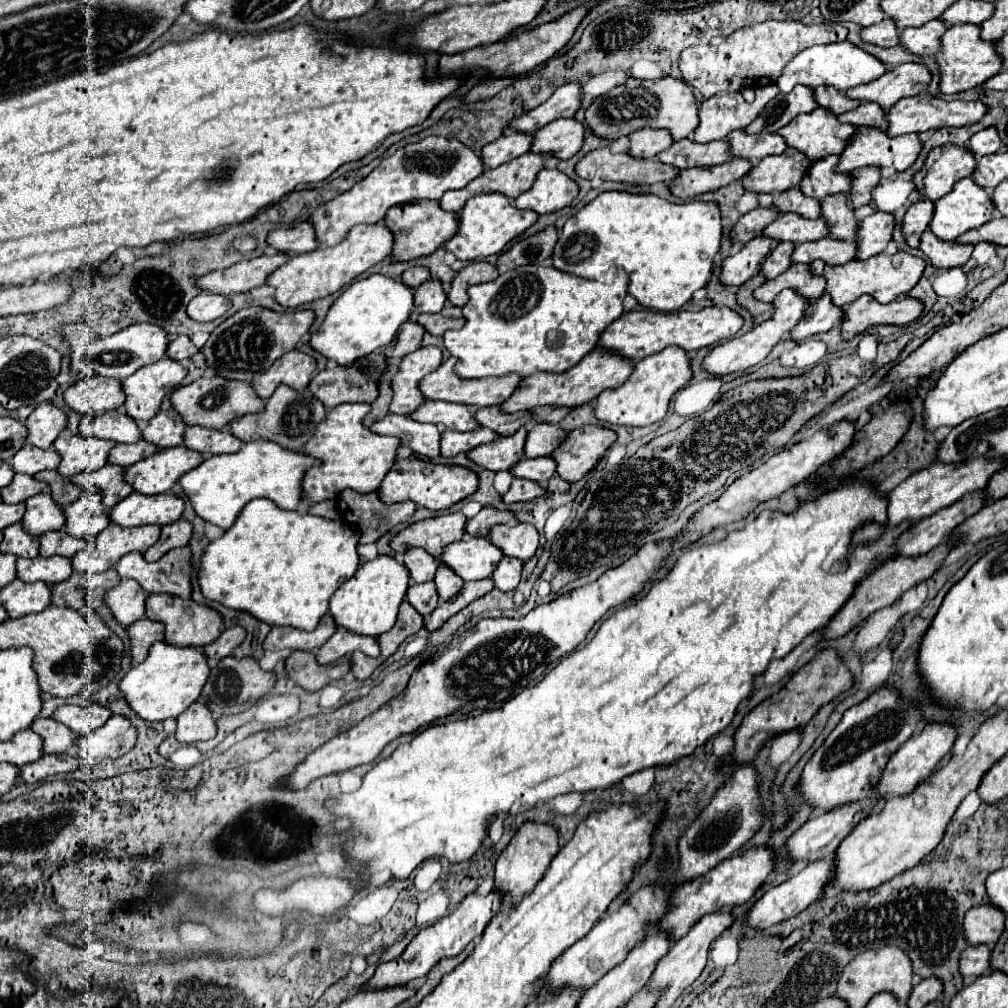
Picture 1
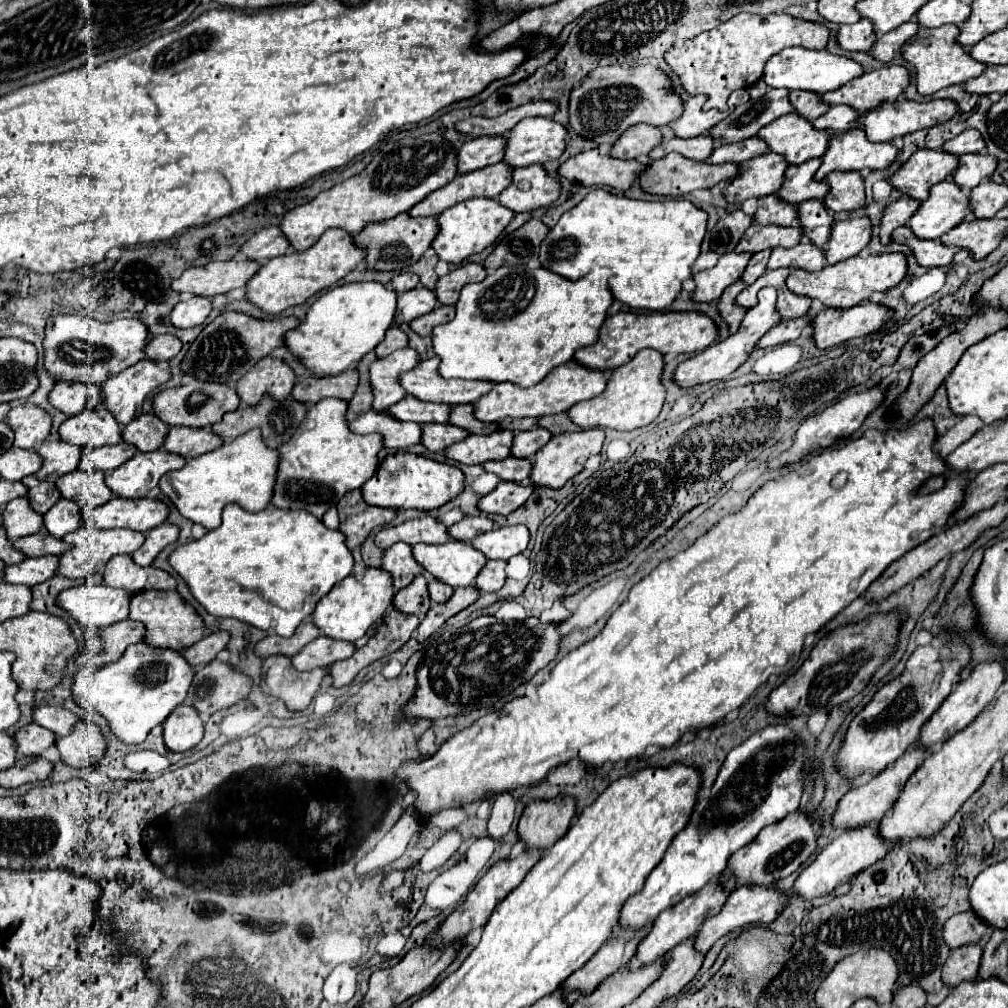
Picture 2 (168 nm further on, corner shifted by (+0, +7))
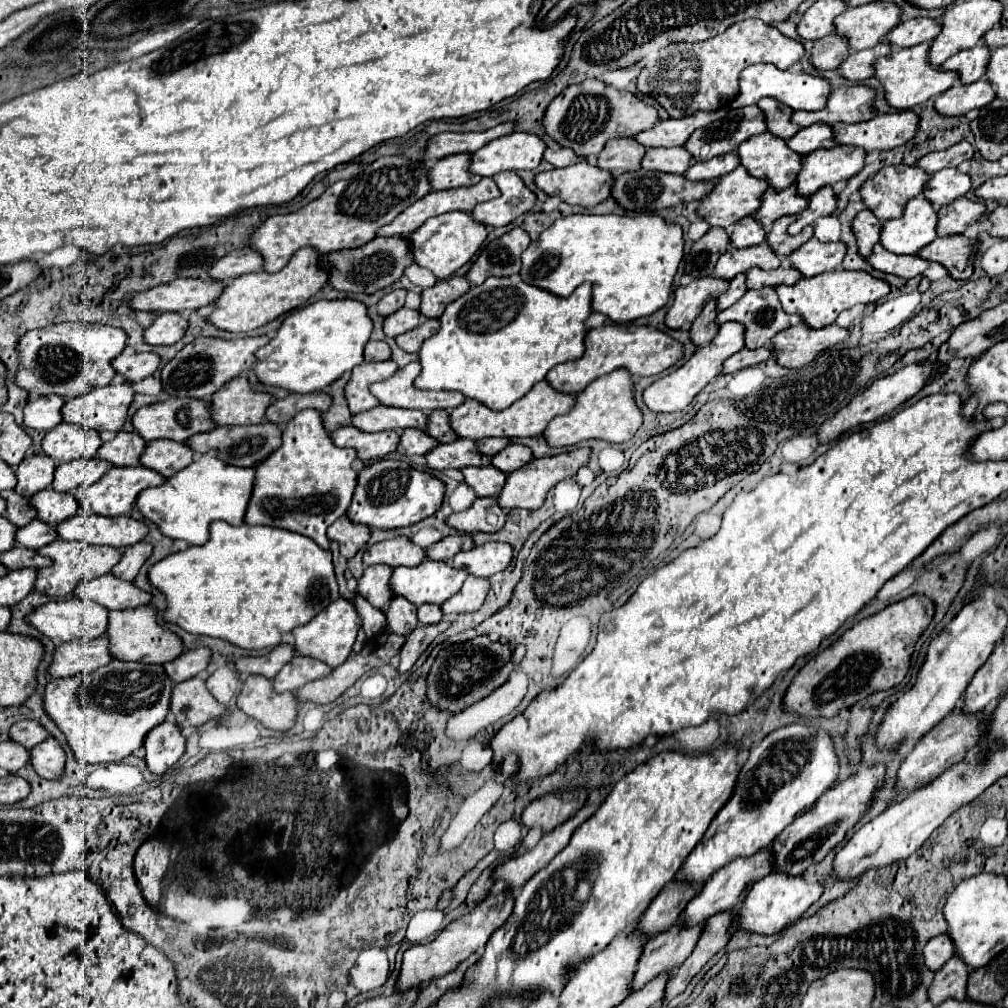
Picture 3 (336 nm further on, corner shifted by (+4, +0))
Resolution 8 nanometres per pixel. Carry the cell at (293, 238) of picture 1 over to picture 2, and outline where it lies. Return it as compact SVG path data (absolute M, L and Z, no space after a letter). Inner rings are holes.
M278 226L262 228L256 234L252 234L240 248L240 254L244 254L248 260L254 262L266 262L274 256L282 256L290 252L290 244L286 242L282 230Z

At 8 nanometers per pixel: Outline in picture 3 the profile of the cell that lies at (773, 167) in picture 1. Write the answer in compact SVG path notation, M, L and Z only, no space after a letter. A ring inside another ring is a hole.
M736 167L724 175L710 195L700 201L698 213L714 227L728 227L738 219L752 215L762 205L762 195L768 189L764 179L752 177L746 167Z

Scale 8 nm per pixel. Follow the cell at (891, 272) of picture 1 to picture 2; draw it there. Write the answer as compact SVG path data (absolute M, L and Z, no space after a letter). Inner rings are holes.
M880 254L880 256L868 256L868 258L848 258L842 260L838 264L826 266L820 272L806 272L806 270L792 270L786 286L790 288L790 292L798 294L798 296L808 296L808 298L818 298L822 304L826 304L828 308L836 308L836 310L848 310L864 300L868 300L868 296L872 292L886 292L892 286L896 286L908 272L908 264L904 254Z

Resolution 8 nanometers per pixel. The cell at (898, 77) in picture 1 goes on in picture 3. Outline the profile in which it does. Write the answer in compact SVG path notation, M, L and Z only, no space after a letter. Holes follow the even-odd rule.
M868 85L840 87L832 91L828 105L822 111L796 111L792 115L792 121L798 123L800 127L808 127L820 121L828 125L834 125L838 121L860 123L878 115L874 101L876 101L876 91Z

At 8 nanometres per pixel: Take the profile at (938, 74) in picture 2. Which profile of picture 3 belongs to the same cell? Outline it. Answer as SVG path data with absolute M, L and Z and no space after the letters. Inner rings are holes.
M914 45L914 47L904 47L896 49L892 55L886 55L874 63L876 67L876 77L882 81L886 89L886 99L892 107L896 109L910 109L914 105L920 105L928 99L936 99L956 83L960 83L960 75L954 71L940 71L928 61L930 55L930 45Z

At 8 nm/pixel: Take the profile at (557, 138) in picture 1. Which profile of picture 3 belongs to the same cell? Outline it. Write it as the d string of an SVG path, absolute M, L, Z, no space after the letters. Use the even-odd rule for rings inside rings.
M510 133L490 141L472 155L470 171L482 177L494 177L500 171L536 169L544 157L546 143L532 133Z

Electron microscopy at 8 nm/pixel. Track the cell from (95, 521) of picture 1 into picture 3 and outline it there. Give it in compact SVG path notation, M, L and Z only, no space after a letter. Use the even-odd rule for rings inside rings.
M40 519L28 523L16 535L16 543L22 545L22 547L28 547L28 549L40 549L40 547L44 547L44 545L56 541L56 539L58 539L56 527L40 521Z

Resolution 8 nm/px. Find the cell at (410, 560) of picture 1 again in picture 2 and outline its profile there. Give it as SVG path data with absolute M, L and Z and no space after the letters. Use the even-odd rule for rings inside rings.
M394 544L388 550L384 550L380 568L390 572L394 590L408 586L414 580L414 576L422 574L422 568L412 558L412 546L408 544Z

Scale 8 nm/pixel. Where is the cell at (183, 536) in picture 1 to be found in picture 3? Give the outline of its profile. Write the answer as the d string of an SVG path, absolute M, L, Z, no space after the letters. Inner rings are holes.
M140 541L140 543L134 543L130 547L124 549L124 555L120 559L120 563L112 569L112 573L124 581L134 581L134 577L138 575L140 567L144 565L144 561L152 555L152 543L148 541Z

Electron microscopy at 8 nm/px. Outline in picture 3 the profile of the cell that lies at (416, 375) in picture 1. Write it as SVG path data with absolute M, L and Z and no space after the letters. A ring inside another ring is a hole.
M388 359L382 363L362 363L354 367L352 377L346 385L346 399L352 413L364 413L372 407L378 407L380 401L370 393L370 385L374 381L384 381L398 371L398 363Z

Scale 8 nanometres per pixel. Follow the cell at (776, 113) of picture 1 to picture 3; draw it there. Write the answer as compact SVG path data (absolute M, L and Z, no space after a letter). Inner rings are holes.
M746 105L732 109L724 121L714 121L706 127L700 127L686 141L686 149L694 159L712 159L716 155L732 153L748 137L766 131L766 115L756 105Z

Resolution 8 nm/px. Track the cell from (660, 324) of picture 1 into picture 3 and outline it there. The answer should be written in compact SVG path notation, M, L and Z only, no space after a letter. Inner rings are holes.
M610 323L610 325L590 329L586 335L584 355L580 359L556 365L554 369L550 369L550 375L546 375L546 379L558 391L580 393L594 379L598 379L618 367L630 369L632 375L648 377L648 375L660 375L670 365L676 365L680 359L684 359L684 345L680 341L676 341L674 337L670 337L668 333L660 331L658 327Z

